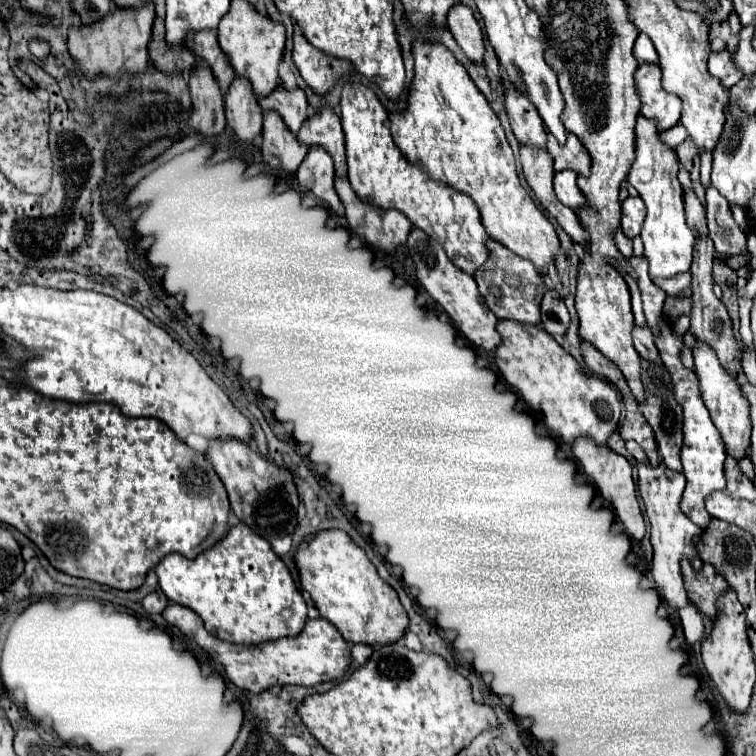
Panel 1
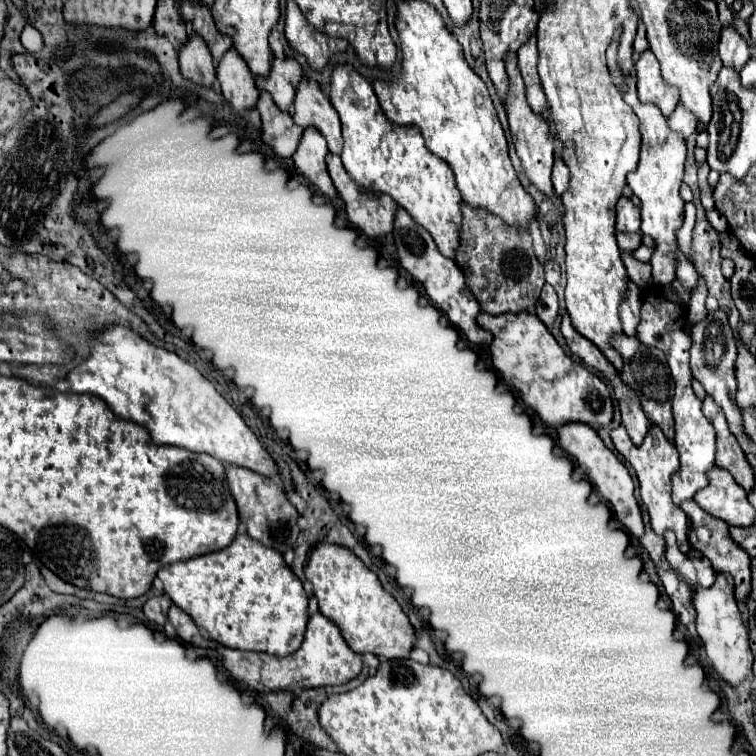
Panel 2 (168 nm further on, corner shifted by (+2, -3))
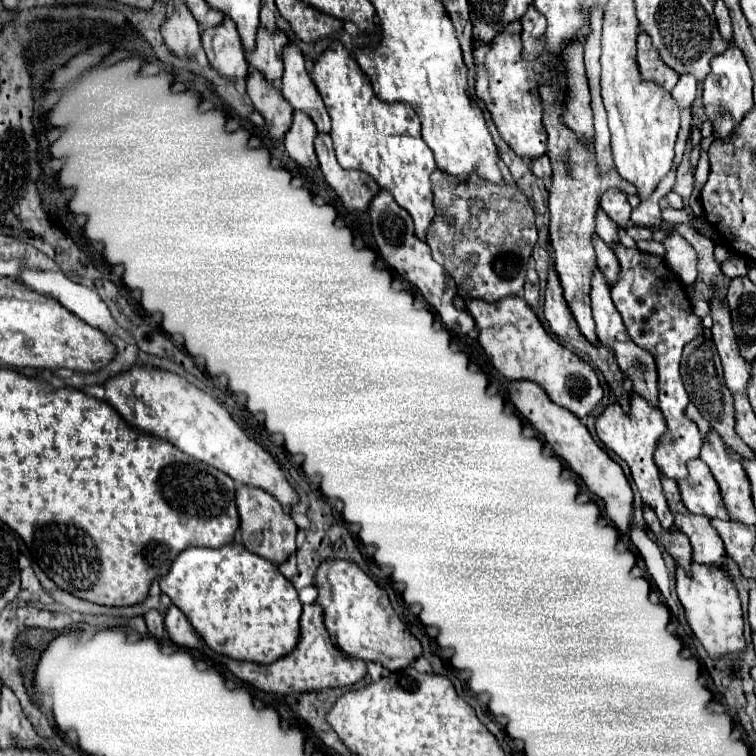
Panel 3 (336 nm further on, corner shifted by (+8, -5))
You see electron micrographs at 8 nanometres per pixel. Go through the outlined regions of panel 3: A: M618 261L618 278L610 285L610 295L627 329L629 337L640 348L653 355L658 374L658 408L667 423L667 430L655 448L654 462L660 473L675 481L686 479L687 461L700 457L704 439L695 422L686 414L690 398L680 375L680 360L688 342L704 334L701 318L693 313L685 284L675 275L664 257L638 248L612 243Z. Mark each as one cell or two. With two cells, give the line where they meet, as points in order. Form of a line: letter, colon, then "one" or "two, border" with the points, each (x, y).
A: one

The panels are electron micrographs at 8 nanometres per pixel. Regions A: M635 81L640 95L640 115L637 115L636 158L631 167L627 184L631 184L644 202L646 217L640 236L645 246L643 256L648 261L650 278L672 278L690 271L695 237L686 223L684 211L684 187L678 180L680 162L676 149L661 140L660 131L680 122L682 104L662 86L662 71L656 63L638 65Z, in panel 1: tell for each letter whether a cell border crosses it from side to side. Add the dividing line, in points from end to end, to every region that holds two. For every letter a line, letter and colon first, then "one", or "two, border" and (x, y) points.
A: two, border (640, 114), (648, 118), (654, 118), (660, 130)

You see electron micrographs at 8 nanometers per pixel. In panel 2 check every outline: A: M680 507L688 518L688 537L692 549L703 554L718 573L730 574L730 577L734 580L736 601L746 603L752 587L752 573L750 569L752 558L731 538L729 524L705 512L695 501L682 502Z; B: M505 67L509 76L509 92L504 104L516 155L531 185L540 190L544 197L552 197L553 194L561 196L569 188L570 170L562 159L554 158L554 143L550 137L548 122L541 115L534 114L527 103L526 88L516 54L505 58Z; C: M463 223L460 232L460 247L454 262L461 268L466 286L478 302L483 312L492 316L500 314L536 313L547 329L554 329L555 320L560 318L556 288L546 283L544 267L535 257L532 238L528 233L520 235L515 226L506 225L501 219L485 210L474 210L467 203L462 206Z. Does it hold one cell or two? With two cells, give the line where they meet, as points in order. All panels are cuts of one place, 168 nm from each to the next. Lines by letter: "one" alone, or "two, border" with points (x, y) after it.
A: one
B: two, border (556, 158), (551, 167), (551, 182), (555, 193)
C: two, border (546, 283), (540, 289), (540, 294), (534, 307), (535, 312)

